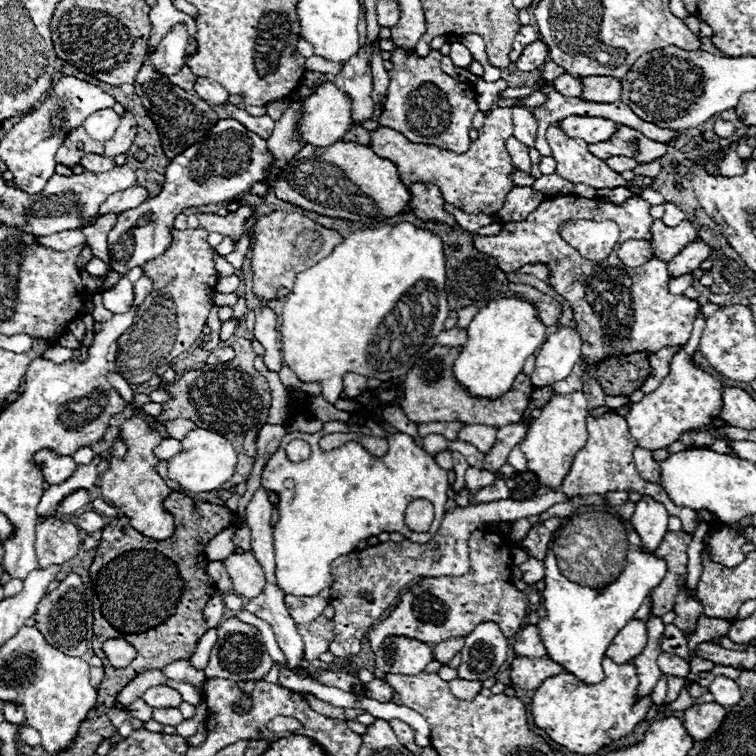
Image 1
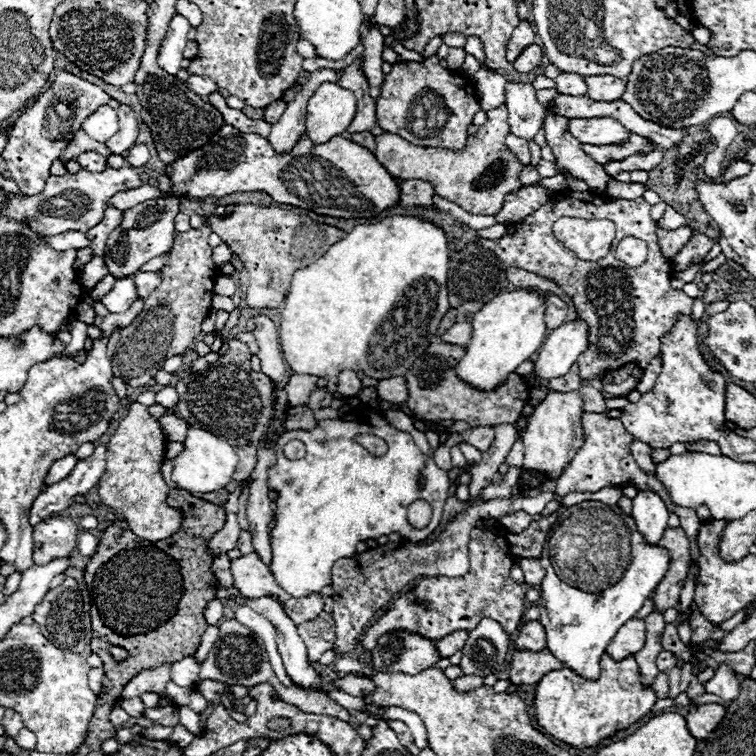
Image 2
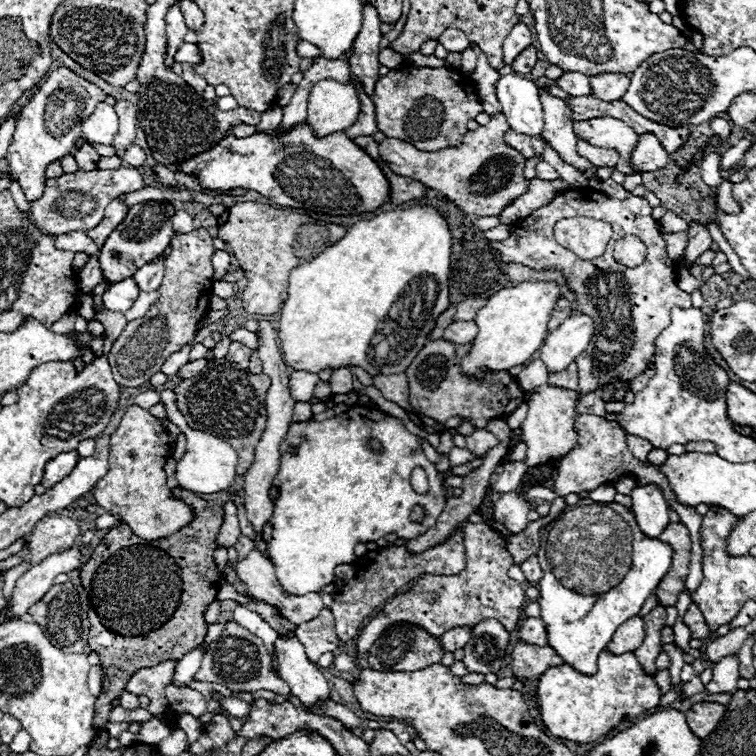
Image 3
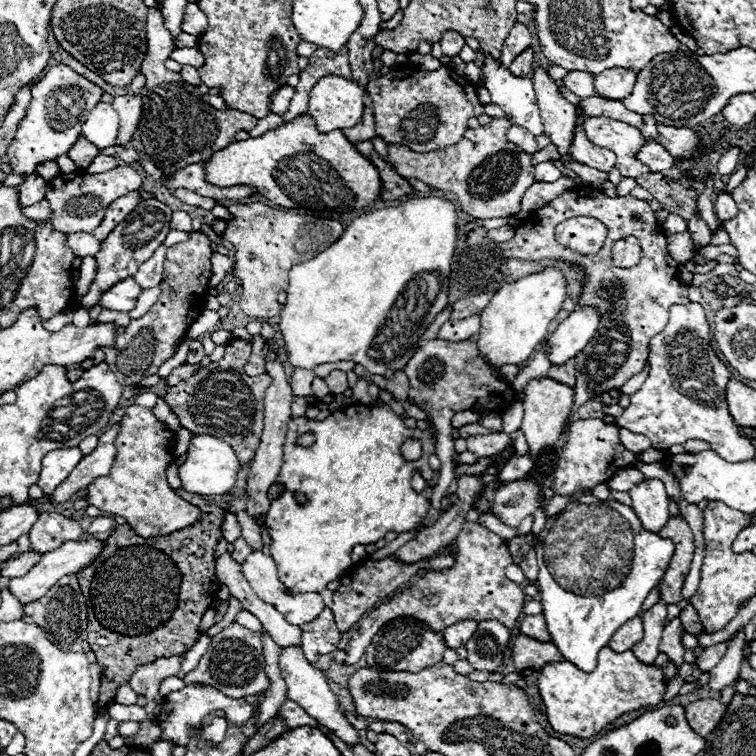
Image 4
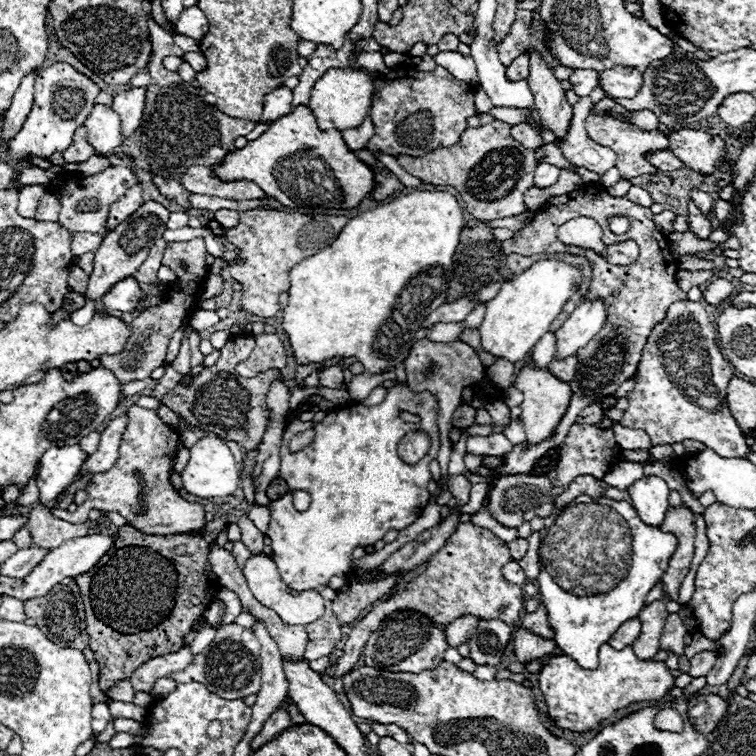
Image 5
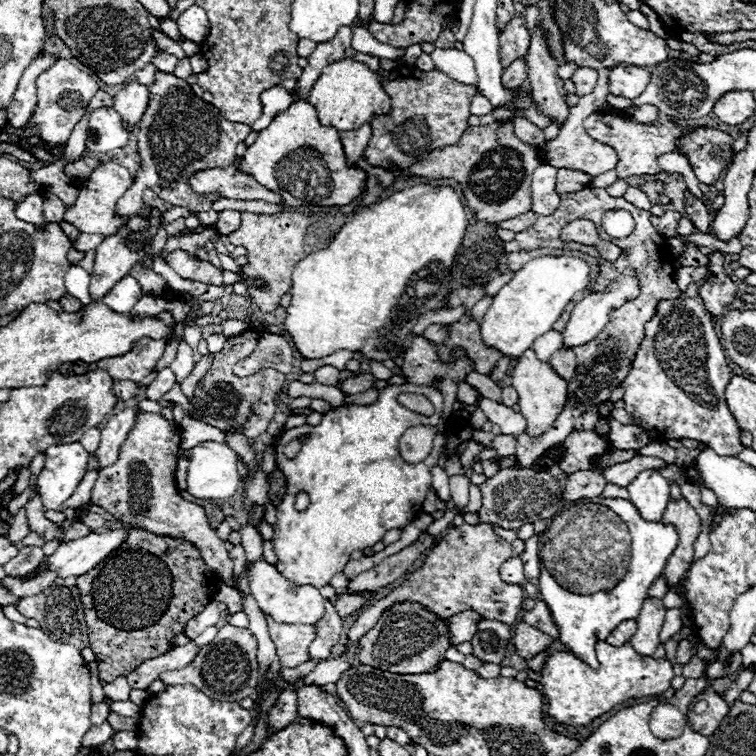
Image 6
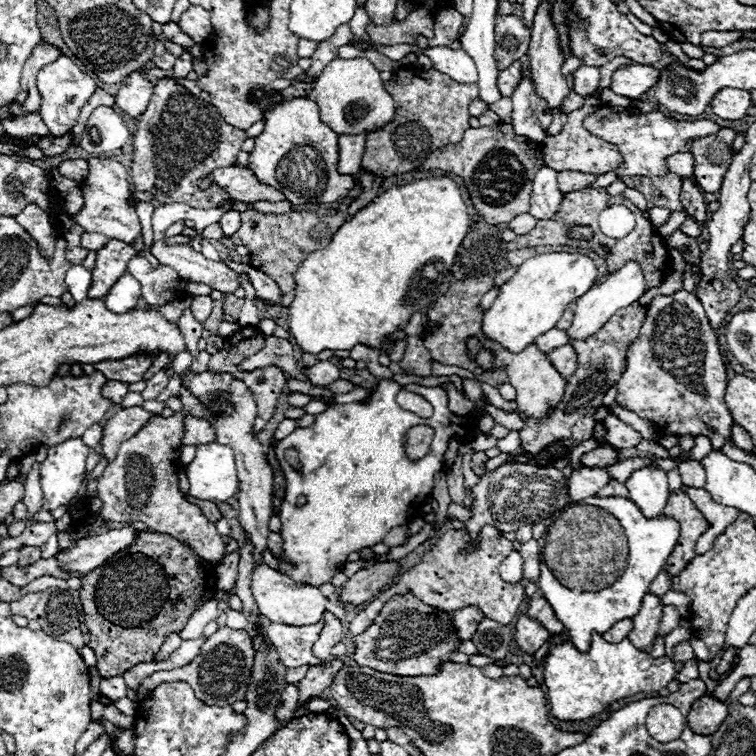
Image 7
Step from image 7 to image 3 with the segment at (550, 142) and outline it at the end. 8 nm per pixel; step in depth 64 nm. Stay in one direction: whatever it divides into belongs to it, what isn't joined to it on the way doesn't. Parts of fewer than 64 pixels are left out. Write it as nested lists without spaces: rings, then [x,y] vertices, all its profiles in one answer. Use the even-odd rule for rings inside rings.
[[[578,138],[578,144],[576,144],[576,150],[582,158],[590,160],[594,166],[598,168],[610,168],[610,166],[616,166],[618,162],[618,152],[616,150],[610,150],[610,148],[598,148],[598,146],[592,146],[588,144],[586,140]]]

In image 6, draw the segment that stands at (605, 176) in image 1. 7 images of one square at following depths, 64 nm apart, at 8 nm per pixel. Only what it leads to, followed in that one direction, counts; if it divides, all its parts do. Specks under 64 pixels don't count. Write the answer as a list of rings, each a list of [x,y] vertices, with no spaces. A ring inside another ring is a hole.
[[[540,26],[532,30],[532,42],[526,54],[526,64],[534,104],[544,116],[562,124],[570,112],[570,108],[566,106],[568,90],[564,88],[564,80],[556,74],[558,64],[550,54],[550,48],[546,44],[546,32]]]

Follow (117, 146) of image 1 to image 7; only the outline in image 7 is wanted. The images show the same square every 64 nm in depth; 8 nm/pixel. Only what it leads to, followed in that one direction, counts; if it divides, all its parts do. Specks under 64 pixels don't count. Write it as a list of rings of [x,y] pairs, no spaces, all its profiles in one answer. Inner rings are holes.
[[[148,62],[146,66],[142,66],[140,70],[134,70],[130,76],[126,76],[126,80],[122,82],[122,88],[118,90],[118,96],[116,98],[116,106],[128,114],[128,116],[140,116],[146,106],[148,106],[148,100],[154,92],[154,84],[142,76],[142,72],[146,68],[154,68],[156,64],[154,62]]]

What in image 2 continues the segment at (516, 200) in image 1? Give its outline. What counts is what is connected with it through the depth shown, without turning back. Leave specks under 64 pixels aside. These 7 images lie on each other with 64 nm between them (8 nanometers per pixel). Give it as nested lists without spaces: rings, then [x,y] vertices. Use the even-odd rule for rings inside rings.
[[[540,184],[524,186],[516,194],[508,194],[502,210],[496,214],[496,220],[500,224],[514,224],[518,220],[524,220],[530,212],[538,210],[542,204],[546,204],[554,192]]]

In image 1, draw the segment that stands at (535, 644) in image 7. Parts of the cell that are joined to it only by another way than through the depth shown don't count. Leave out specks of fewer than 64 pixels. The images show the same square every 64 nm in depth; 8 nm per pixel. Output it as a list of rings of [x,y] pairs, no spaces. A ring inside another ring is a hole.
[[[514,656],[510,680],[518,688],[536,690],[546,680],[546,676],[550,678],[560,672],[562,672],[560,664],[554,664],[554,660],[550,660],[550,656],[542,656],[538,660],[530,660],[526,656]]]

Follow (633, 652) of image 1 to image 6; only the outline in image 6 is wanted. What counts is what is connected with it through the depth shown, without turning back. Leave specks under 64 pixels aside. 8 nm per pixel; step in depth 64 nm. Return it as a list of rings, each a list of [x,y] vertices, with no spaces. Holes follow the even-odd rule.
[[[624,620],[622,624],[618,624],[618,628],[614,628],[614,632],[610,632],[606,642],[612,646],[622,646],[624,642],[630,640],[634,632],[636,632],[636,620]]]

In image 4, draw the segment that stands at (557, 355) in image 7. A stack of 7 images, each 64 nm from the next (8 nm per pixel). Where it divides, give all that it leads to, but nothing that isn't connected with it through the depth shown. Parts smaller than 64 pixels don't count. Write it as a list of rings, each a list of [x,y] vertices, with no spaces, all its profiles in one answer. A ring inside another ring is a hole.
[[[568,360],[562,366],[552,366],[548,370],[548,376],[554,378],[556,382],[560,382],[560,384],[574,386],[574,382],[576,382],[576,362],[574,360]]]

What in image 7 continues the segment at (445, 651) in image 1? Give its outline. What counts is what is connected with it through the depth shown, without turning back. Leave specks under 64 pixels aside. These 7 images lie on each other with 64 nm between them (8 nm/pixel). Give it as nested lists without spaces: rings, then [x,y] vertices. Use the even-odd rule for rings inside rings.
[[[460,608],[458,612],[452,614],[452,620],[454,620],[454,626],[456,626],[456,632],[458,632],[458,638],[460,640],[470,640],[470,636],[474,636],[476,632],[476,626],[482,622],[482,612],[480,608]]]

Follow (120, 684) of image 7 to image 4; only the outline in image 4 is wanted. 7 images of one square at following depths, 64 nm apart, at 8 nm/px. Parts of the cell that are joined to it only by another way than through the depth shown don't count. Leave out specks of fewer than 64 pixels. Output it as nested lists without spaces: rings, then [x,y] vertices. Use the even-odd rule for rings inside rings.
[[[122,684],[122,688],[118,688],[116,696],[114,696],[114,702],[118,704],[136,704],[136,692],[130,688],[130,684]]]

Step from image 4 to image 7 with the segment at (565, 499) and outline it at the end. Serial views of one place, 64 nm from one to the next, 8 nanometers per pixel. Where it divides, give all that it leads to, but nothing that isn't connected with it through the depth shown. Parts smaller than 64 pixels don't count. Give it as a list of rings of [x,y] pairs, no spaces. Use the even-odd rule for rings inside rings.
[[[580,468],[574,470],[572,476],[568,478],[568,488],[570,488],[570,500],[578,502],[588,496],[594,496],[602,486],[610,482],[610,476],[606,468]]]

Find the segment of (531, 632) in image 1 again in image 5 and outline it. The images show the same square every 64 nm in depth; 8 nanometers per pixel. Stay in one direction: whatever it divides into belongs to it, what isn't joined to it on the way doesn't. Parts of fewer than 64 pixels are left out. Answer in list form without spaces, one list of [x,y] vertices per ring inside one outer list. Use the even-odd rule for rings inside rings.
[[[544,604],[538,606],[536,612],[530,612],[530,614],[524,614],[520,624],[524,628],[528,628],[530,632],[538,634],[538,636],[544,636],[544,638],[554,638],[554,630],[550,628],[550,622],[548,622],[548,614],[546,614],[546,608]]]

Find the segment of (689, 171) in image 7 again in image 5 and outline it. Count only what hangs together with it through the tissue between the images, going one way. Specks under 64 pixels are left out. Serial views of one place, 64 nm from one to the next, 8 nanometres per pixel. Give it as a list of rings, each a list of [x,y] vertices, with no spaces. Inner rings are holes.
[[[658,150],[652,156],[648,156],[648,160],[652,162],[652,166],[656,166],[660,172],[670,172],[670,170],[678,170],[684,168],[684,162],[678,160],[678,156],[674,156],[670,150]],[[694,190],[692,192],[692,200],[694,200],[694,204],[710,218],[710,214],[712,214],[712,206],[714,206],[714,200],[712,200],[712,196],[708,194],[708,192],[700,192],[700,190]]]

